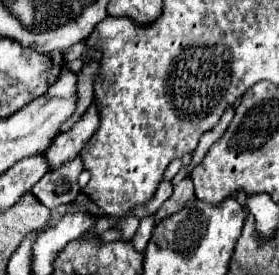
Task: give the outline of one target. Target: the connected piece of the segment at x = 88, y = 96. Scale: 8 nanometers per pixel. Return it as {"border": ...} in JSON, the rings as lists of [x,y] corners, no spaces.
{"border":[[[92,60],[92,62],[86,64],[86,68],[90,70],[90,76],[80,76],[80,100],[78,100],[78,108],[76,108],[74,116],[70,116],[70,120],[66,120],[66,124],[62,124],[62,132],[70,130],[70,126],[74,126],[76,120],[82,118],[82,114],[94,102],[94,68],[98,68],[98,62]]]}

